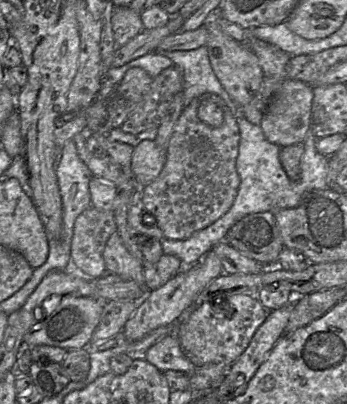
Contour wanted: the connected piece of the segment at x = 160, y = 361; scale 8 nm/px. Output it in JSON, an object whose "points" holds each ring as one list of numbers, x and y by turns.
{"points":[[169,334,154,343,144,355,144,358,159,371,180,371,192,375,196,368,183,353,176,334]]}

